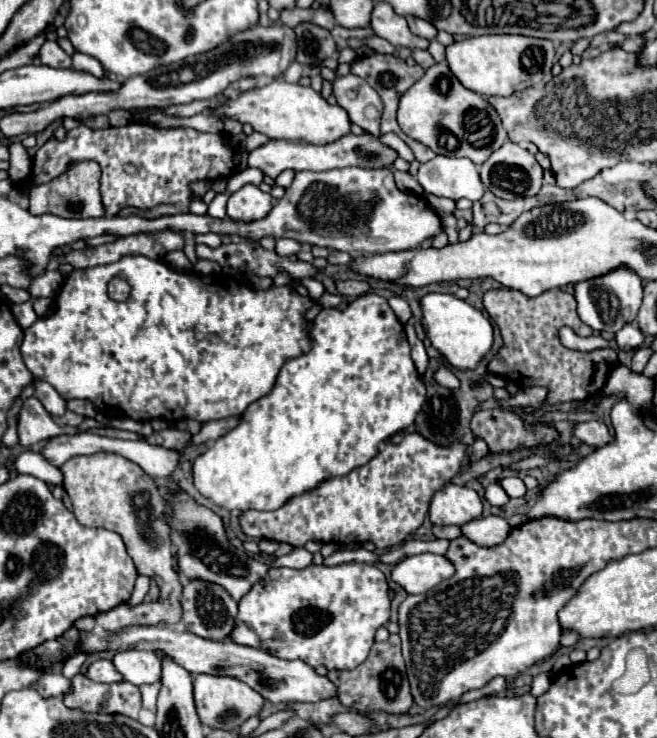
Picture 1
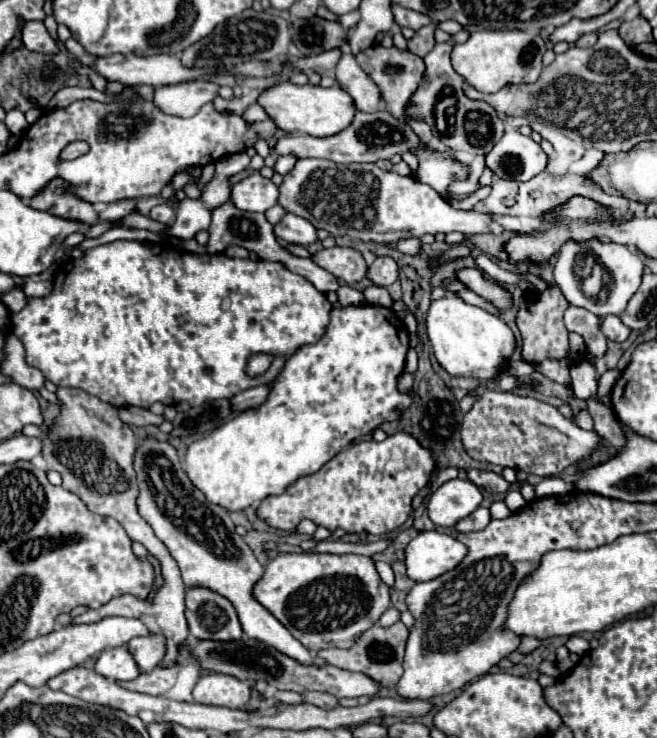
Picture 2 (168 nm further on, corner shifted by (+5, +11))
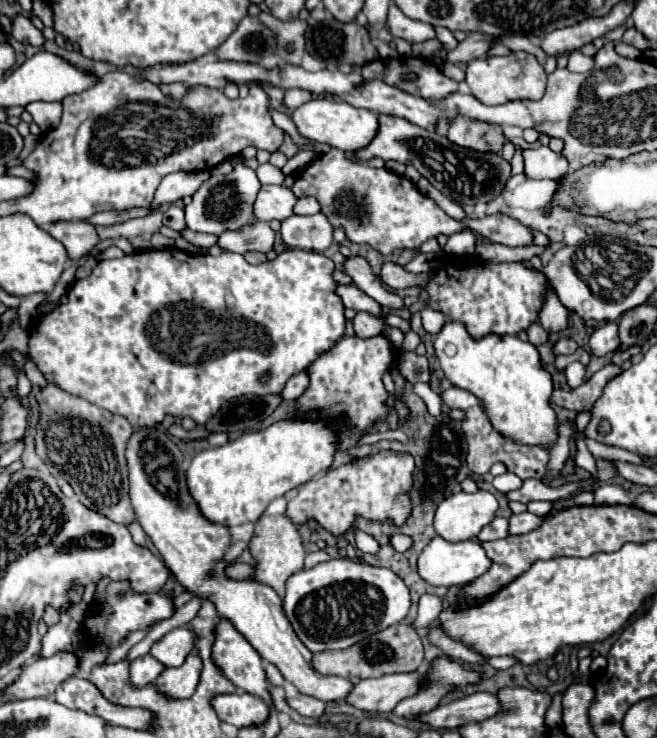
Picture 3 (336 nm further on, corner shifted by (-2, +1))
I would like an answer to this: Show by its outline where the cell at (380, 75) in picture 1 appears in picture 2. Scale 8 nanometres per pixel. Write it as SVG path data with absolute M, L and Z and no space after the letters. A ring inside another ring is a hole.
M375 45L375 47L369 47L369 49L361 51L361 53L357 53L357 63L377 83L381 95L385 97L387 111L393 113L397 119L401 117L403 121L407 121L413 127L413 131L421 137L421 143L427 145L429 139L431 139L431 127L425 121L421 121L421 119L407 117L407 105L409 105L411 97L415 95L415 91L417 91L417 87L419 87L419 83L421 83L421 79L425 75L425 63L423 63L423 59L417 57L417 55L413 55L411 51L399 51L397 47L385 49L381 45Z

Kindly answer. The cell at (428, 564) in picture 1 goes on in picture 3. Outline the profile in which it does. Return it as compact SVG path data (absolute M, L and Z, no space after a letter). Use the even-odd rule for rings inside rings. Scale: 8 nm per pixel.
M434 537L424 547L422 555L418 557L418 573L420 573L420 577L430 585L442 585L442 587L466 585L466 583L474 581L476 577L480 577L482 573L486 573L488 567L490 567L490 559L486 557L482 545L474 543L474 541L448 543L442 537Z

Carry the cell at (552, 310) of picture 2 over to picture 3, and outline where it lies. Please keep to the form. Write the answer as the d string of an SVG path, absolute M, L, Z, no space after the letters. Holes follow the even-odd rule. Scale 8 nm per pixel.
M560 337L554 345L552 345L552 353L554 355L570 355L578 349L578 343L570 337Z

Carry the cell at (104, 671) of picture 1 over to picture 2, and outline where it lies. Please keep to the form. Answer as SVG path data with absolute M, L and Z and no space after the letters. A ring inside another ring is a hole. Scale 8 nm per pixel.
M127 645L105 649L95 663L95 671L111 681L131 681L141 673Z

